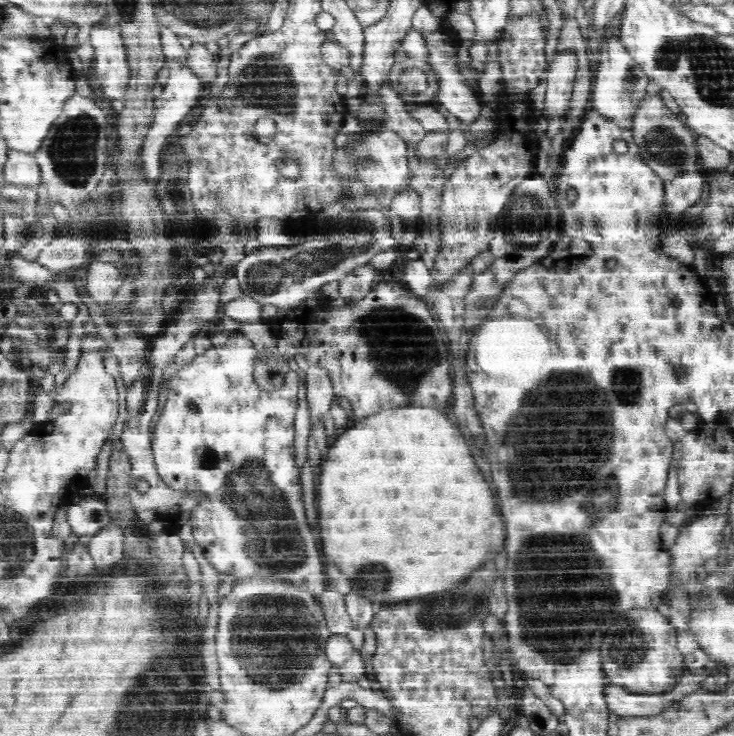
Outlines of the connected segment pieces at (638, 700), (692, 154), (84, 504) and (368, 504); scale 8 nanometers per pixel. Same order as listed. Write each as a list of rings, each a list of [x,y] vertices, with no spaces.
[[[604,678],[601,693],[607,709],[617,715],[647,715],[659,713],[668,706],[660,693],[628,691],[626,687]]]
[[[650,96],[644,108],[638,112],[634,122],[634,142],[640,148],[644,162],[660,176],[663,181],[678,179],[682,174],[694,171],[701,164],[696,149],[694,132],[678,120],[678,116],[666,108],[666,104],[658,96]]]
[[[94,496],[86,497],[78,503],[68,503],[65,507],[74,536],[94,536],[110,522],[105,501]]]
[[[406,404],[406,406],[380,410],[376,414],[360,418],[355,424],[345,427],[342,431],[337,431],[336,440],[332,442],[332,446],[328,446],[326,454],[319,462],[318,473],[315,475],[315,506],[318,506],[316,529],[319,533],[321,554],[325,562],[333,564],[349,578],[352,593],[362,594],[370,602],[396,602],[396,600],[422,596],[434,590],[442,590],[450,586],[450,582],[458,582],[458,578],[464,578],[470,570],[474,570],[474,566],[478,566],[482,558],[492,548],[498,548],[502,542],[504,534],[502,534],[500,518],[494,514],[490,490],[482,474],[474,466],[474,460],[468,454],[464,437],[460,436],[460,431],[446,418],[446,412],[440,412],[434,407],[420,406],[420,404]]]

